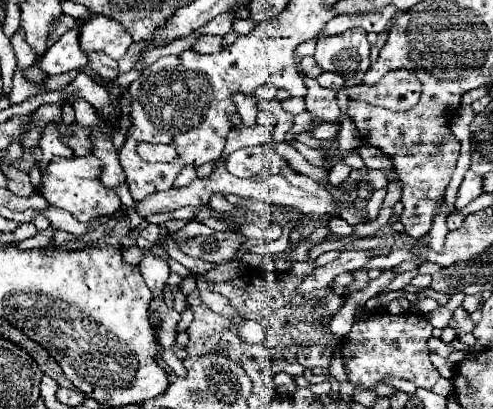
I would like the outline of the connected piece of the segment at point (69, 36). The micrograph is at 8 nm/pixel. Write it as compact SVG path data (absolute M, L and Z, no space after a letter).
M75 19L75 27L67 29L51 49L43 55L43 71L47 75L59 75L73 69L83 69L87 65L87 57L79 47L79 31L83 27L83 19Z

